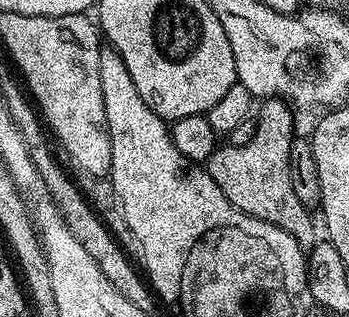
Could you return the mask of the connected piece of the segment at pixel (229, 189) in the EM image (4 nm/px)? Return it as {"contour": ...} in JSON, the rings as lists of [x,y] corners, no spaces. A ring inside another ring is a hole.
{"contour":[[[268,97],[260,105],[263,106],[260,109],[258,106],[254,118],[253,139],[249,139],[249,143],[244,145],[224,143],[216,147],[205,163],[207,174],[211,176],[213,183],[217,183],[217,187],[221,187],[225,199],[229,199],[233,207],[265,223],[273,223],[281,227],[281,231],[289,231],[289,235],[299,241],[303,250],[310,251],[317,240],[317,221],[316,218],[315,221],[311,218],[312,210],[303,205],[293,192],[291,174],[291,144],[297,139],[296,114],[292,106],[279,97]]]}

